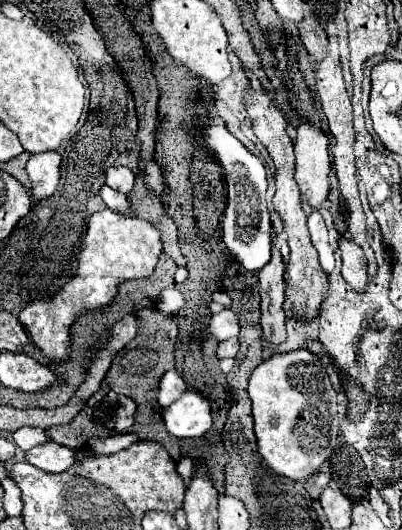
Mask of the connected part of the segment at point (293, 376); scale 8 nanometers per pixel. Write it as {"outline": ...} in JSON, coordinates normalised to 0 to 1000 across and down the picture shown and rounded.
{"outline":[[[766,658],[687,666],[652,681],[617,715],[642,851],[692,896],[756,911],[806,874],[801,840],[836,840],[841,753],[801,681]]]}

